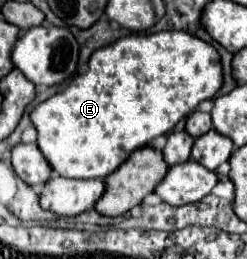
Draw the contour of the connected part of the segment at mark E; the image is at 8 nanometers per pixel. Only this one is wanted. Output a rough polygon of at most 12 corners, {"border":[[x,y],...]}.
{"border":[[180,30],[130,34],[30,120],[58,176],[106,178],[222,86]]}

